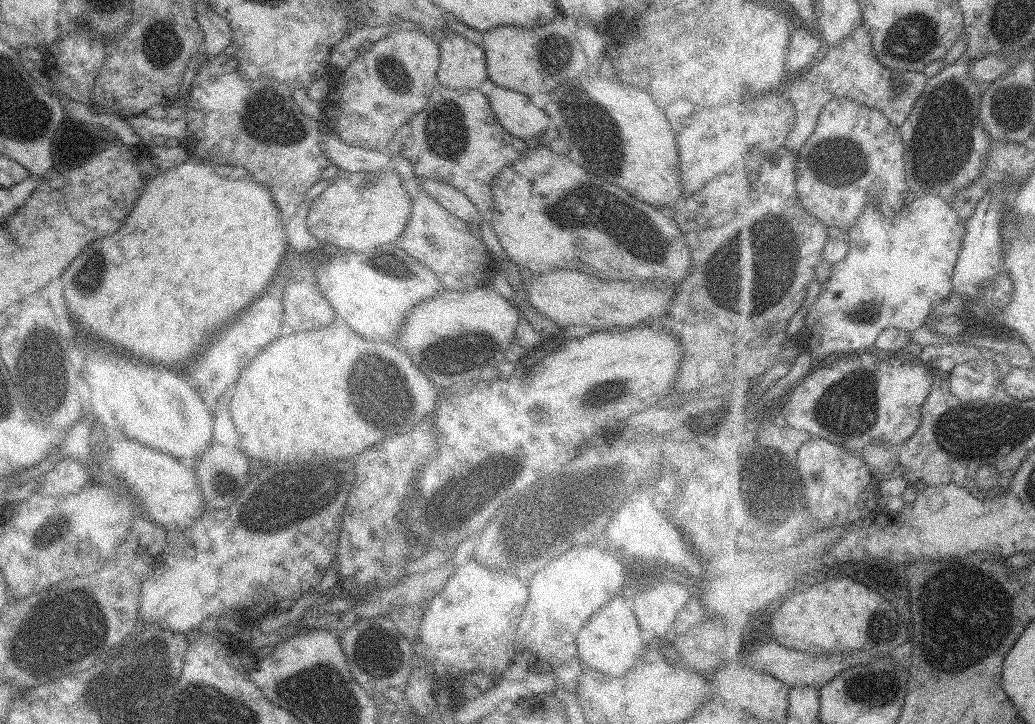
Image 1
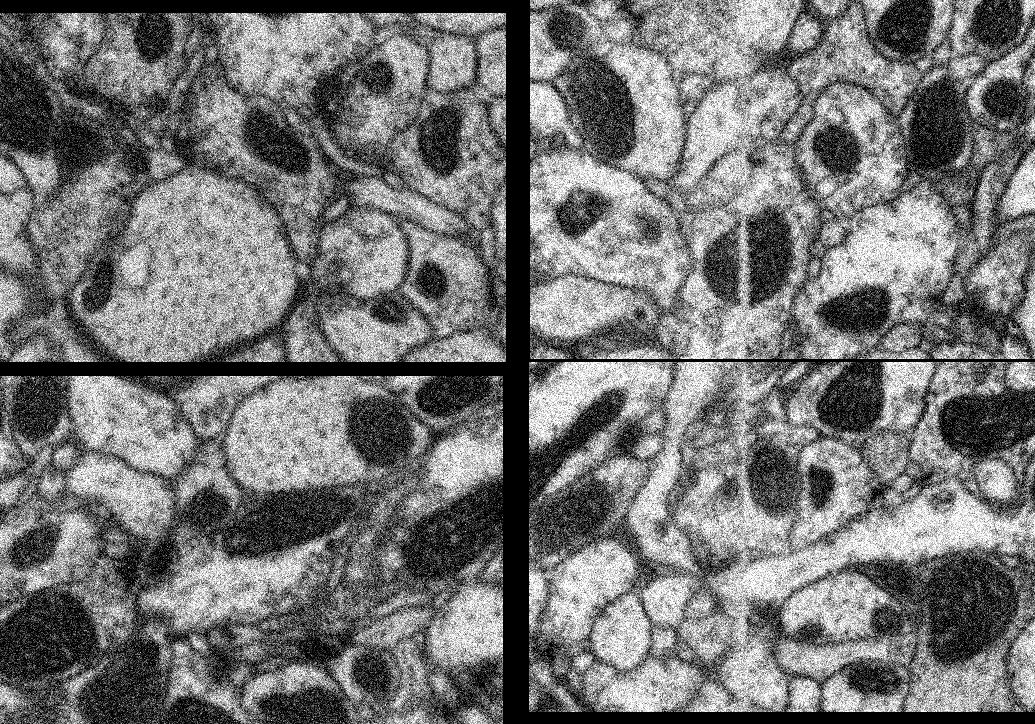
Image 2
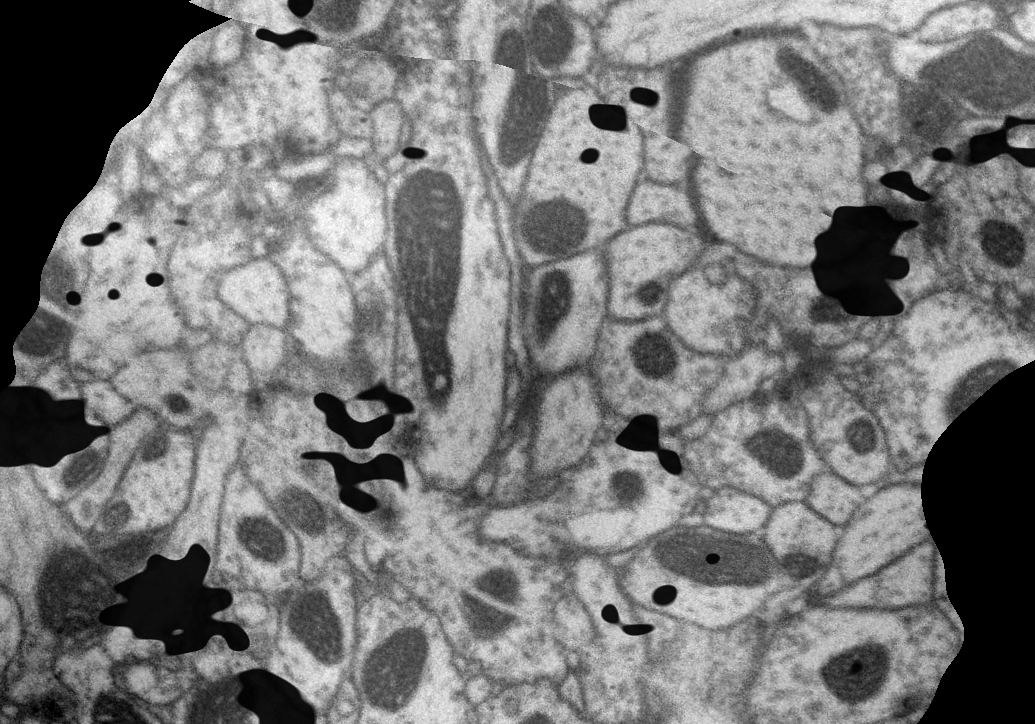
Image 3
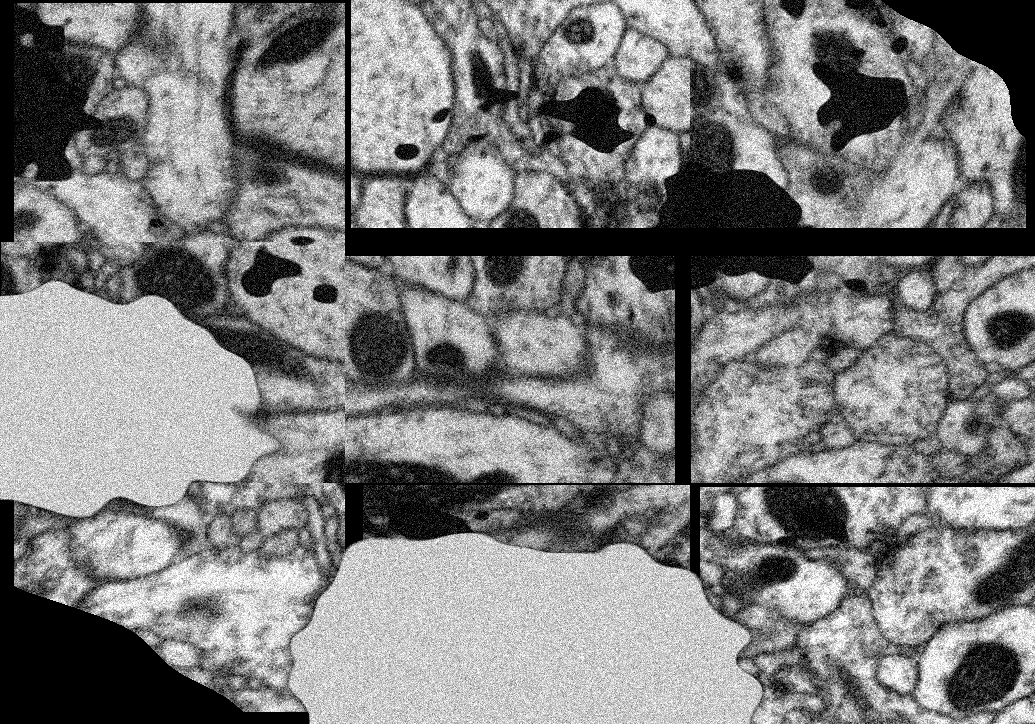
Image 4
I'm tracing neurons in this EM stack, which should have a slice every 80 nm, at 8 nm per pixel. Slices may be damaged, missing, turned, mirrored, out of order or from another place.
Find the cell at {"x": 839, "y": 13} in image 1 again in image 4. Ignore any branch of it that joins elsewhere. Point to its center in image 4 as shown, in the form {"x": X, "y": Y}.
{"x": 975, "y": 208}

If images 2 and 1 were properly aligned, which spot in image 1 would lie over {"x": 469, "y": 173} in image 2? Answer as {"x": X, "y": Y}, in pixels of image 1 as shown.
{"x": 475, "y": 153}

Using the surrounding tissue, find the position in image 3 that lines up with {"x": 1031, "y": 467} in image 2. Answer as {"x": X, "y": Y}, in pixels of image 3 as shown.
{"x": 153, "y": 721}

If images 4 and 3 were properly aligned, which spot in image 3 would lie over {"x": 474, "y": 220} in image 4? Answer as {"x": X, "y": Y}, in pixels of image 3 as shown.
{"x": 665, "y": 291}

